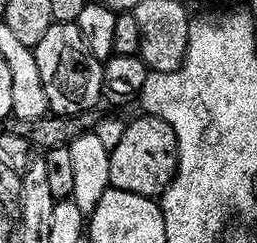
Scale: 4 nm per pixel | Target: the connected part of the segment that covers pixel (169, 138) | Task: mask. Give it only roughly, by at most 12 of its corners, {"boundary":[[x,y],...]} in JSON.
{"boundary":[[165,120],[128,125],[111,185],[159,200],[179,170]]}

